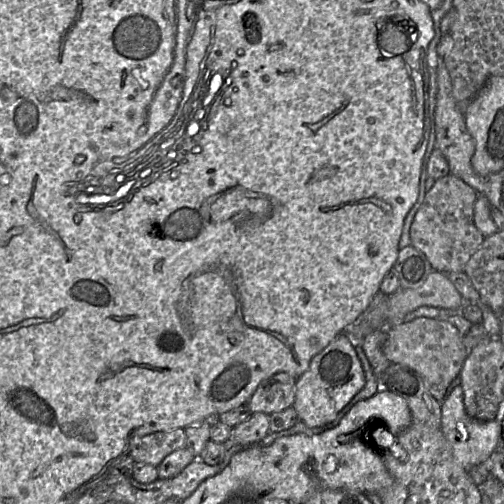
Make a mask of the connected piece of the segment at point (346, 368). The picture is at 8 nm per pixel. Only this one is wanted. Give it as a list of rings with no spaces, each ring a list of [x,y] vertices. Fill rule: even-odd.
[[[340,333],[311,359],[306,372],[297,378],[292,407],[298,415],[298,420],[306,426],[317,428],[334,421],[339,412],[364,387],[364,372],[355,346],[354,340]]]

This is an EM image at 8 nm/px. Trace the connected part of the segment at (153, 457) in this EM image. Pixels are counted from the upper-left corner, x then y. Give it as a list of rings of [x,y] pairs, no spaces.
[[[177,428],[136,438],[131,444],[129,455],[135,462],[157,467],[166,456],[183,447],[186,447],[185,430]]]

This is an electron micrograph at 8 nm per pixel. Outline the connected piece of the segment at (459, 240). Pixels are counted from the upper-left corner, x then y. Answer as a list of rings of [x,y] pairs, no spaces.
[[[448,174],[436,180],[410,226],[411,245],[421,251],[433,270],[451,273],[463,272],[484,236],[474,224],[473,212],[478,193],[460,178]]]

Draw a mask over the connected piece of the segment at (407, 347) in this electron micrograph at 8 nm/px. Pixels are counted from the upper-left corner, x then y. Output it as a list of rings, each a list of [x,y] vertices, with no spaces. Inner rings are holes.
[[[420,317],[386,329],[388,337],[383,347],[385,357],[391,363],[408,366],[417,372],[431,395],[442,402],[446,398],[446,389],[460,375],[468,356],[462,343],[464,335],[454,325],[439,318]]]

